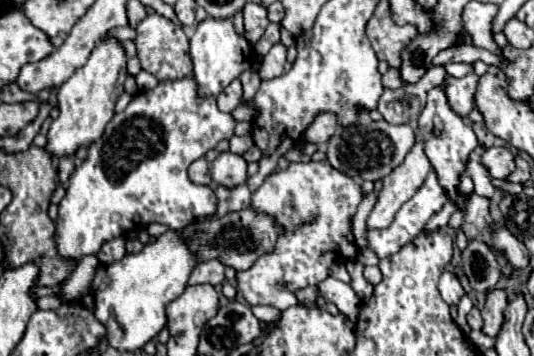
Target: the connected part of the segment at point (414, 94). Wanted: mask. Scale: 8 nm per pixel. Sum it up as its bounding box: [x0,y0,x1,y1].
[377,66,447,128]

